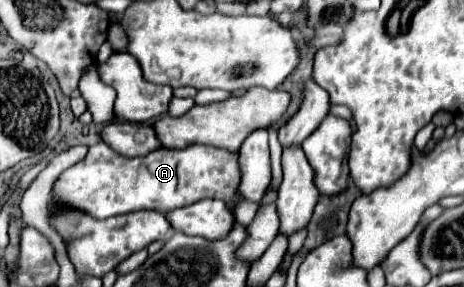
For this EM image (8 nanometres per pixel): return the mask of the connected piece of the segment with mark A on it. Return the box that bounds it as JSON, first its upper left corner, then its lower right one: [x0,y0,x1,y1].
[53,143,245,219]

